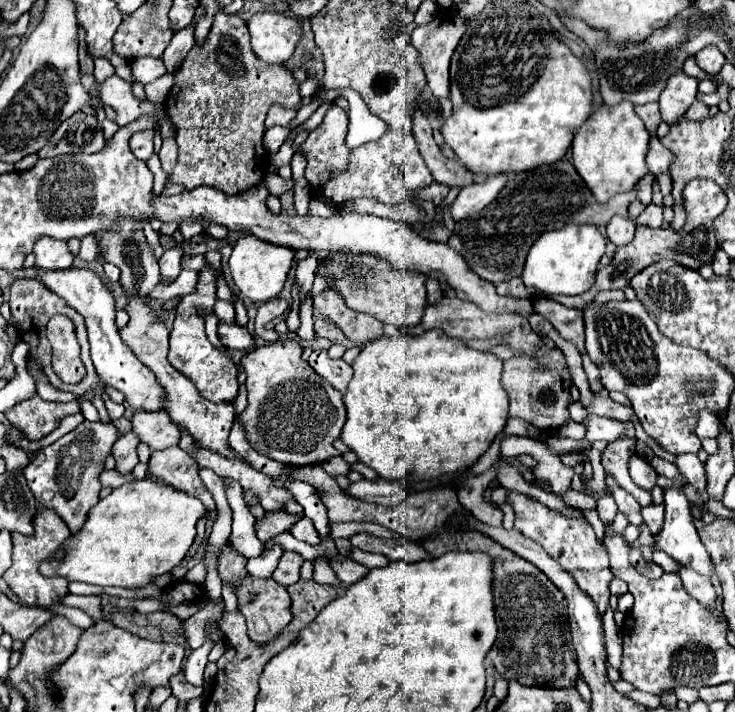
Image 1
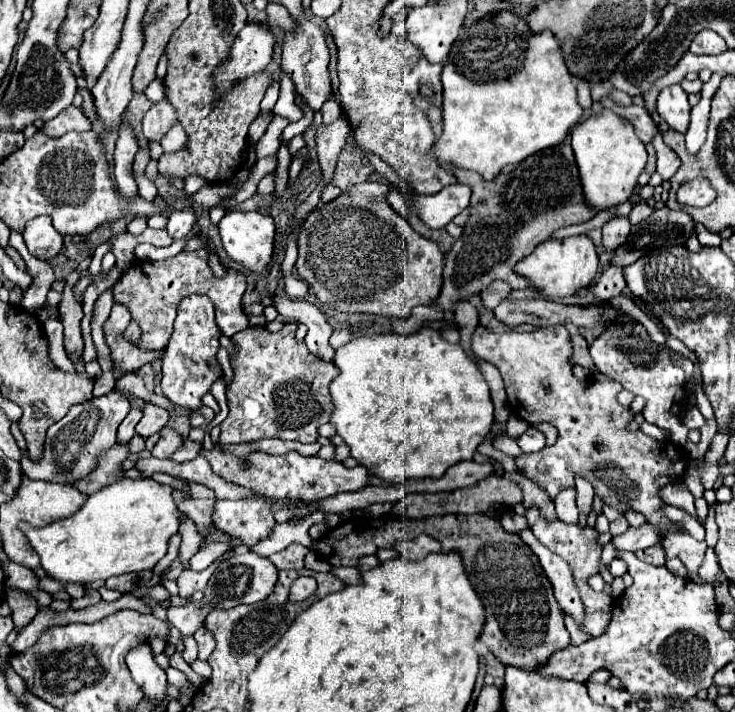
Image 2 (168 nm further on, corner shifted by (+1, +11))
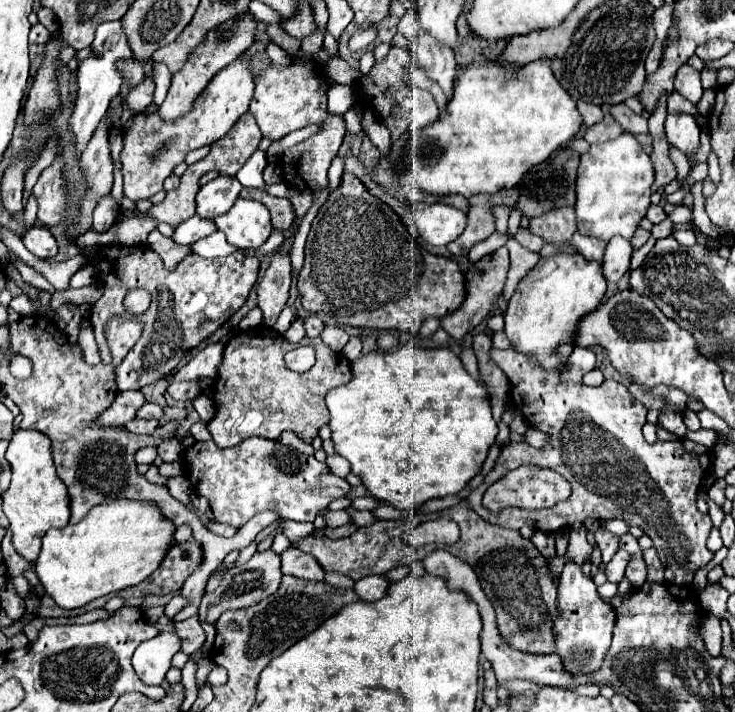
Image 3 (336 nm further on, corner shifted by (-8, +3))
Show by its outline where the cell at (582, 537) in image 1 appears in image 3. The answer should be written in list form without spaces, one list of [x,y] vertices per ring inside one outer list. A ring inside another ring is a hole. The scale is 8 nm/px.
[[[567,563],[559,577],[557,591],[557,613],[553,621],[557,655],[563,661],[563,669],[571,675],[583,675],[599,671],[603,665],[603,657],[611,645],[611,631],[615,625],[615,611],[599,597],[597,587],[591,579],[587,579],[579,565]]]

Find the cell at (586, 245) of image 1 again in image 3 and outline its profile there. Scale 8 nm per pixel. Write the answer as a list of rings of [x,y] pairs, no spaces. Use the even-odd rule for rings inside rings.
[[[555,253],[541,259],[531,273],[519,283],[517,293],[511,297],[505,311],[505,333],[511,347],[523,351],[539,361],[547,371],[565,371],[567,361],[557,353],[561,345],[573,345],[579,321],[597,309],[605,297],[607,281],[597,261],[585,261],[583,255]]]

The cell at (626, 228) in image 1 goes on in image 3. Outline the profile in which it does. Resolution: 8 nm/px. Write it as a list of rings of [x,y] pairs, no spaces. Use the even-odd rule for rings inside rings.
[[[613,237],[605,247],[605,257],[601,261],[605,279],[611,283],[617,283],[627,271],[629,271],[629,259],[631,259],[631,243],[623,237]]]

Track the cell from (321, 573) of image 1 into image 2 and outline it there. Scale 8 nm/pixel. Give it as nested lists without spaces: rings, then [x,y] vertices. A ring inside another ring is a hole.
[[[332,567],[330,571],[334,577],[338,577],[346,585],[356,585],[360,583],[360,571],[356,567]]]

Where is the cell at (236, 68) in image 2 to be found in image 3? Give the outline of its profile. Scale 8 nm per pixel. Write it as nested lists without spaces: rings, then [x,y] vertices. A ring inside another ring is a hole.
[[[235,59],[223,71],[219,71],[207,89],[199,93],[189,113],[177,117],[175,121],[163,121],[159,113],[145,115],[137,113],[131,127],[123,131],[123,179],[125,179],[125,197],[131,201],[151,199],[161,191],[163,181],[173,173],[173,169],[185,159],[185,155],[203,145],[211,145],[221,139],[243,113],[247,113],[253,97],[253,73],[245,59]]]

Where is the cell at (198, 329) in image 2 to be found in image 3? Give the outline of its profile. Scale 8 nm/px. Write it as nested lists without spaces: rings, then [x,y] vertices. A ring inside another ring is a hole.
[[[175,381],[167,387],[167,393],[177,401],[193,401],[201,391],[197,381]]]

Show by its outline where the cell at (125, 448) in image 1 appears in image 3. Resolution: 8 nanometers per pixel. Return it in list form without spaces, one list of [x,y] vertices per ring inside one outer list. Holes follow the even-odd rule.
[[[145,403],[145,405],[139,409],[139,413],[137,413],[137,417],[141,417],[141,419],[160,420],[162,416],[163,409],[159,407],[157,403]]]

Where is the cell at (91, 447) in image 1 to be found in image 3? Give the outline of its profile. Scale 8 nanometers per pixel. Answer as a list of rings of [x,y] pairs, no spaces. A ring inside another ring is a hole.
[[[121,391],[113,405],[99,417],[101,425],[113,425],[113,427],[123,427],[127,421],[131,421],[139,407],[145,403],[145,397],[141,391]]]

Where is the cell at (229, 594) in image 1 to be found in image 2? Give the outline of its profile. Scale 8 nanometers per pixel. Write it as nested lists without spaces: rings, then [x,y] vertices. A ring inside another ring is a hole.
[[[321,511],[308,515],[304,521],[300,521],[298,525],[290,525],[290,523],[282,523],[282,525],[274,525],[272,535],[264,541],[260,541],[258,545],[254,545],[250,551],[260,555],[260,557],[270,557],[276,551],[286,549],[290,543],[301,543],[308,549],[312,549],[313,541],[308,535],[310,525],[325,521],[325,513]]]

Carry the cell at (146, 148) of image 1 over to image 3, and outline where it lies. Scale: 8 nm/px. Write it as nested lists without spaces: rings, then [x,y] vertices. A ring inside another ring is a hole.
[[[251,11],[239,13],[239,17],[233,17],[231,21],[225,21],[223,25],[217,25],[215,29],[207,31],[207,37],[193,49],[193,53],[187,57],[187,63],[181,67],[181,71],[173,75],[173,83],[167,93],[167,99],[159,107],[161,117],[167,121],[173,121],[179,115],[187,113],[191,109],[191,103],[207,87],[207,83],[217,75],[217,71],[221,71],[239,55],[243,55],[253,45],[253,41],[255,41],[255,17],[251,15]]]

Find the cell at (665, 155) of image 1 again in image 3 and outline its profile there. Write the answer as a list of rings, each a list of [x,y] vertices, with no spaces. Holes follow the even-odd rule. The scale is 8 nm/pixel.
[[[625,103],[609,107],[609,113],[615,117],[615,121],[623,127],[623,131],[629,133],[647,133],[647,121],[641,115],[635,115]]]

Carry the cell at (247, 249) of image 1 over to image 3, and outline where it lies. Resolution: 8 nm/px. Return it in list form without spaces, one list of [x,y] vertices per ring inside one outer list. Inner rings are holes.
[[[237,199],[227,213],[213,221],[227,241],[241,249],[257,249],[273,231],[267,207],[253,199]]]

